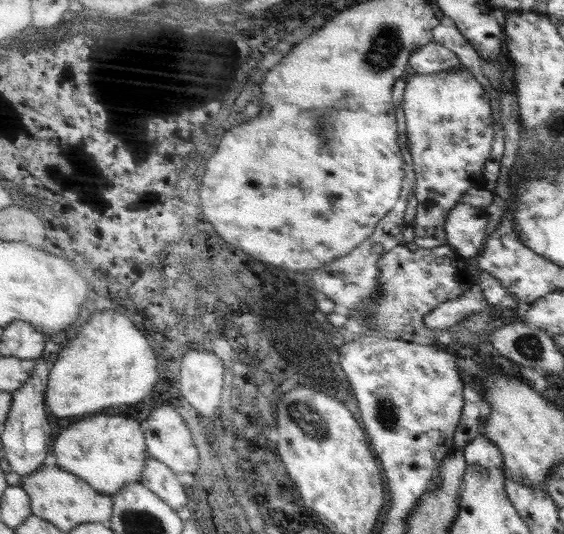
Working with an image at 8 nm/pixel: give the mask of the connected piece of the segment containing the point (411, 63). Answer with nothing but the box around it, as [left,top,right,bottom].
[406,43,466,75]

